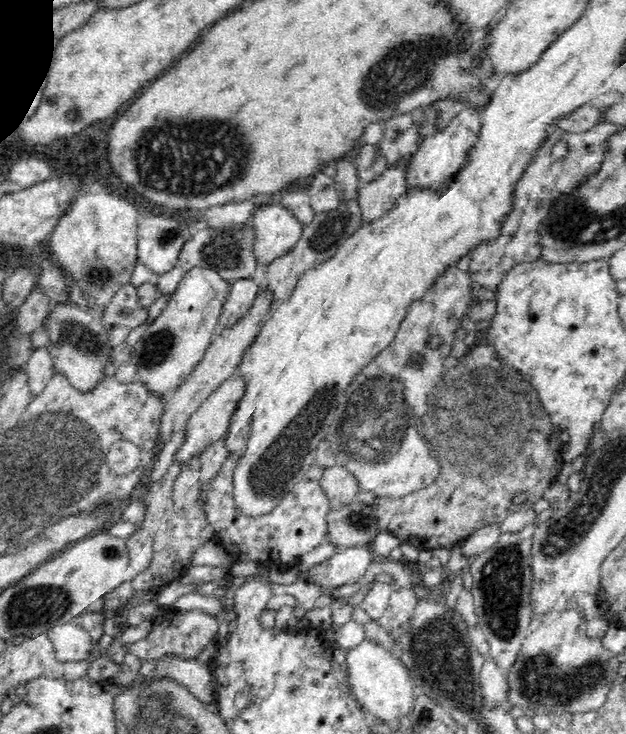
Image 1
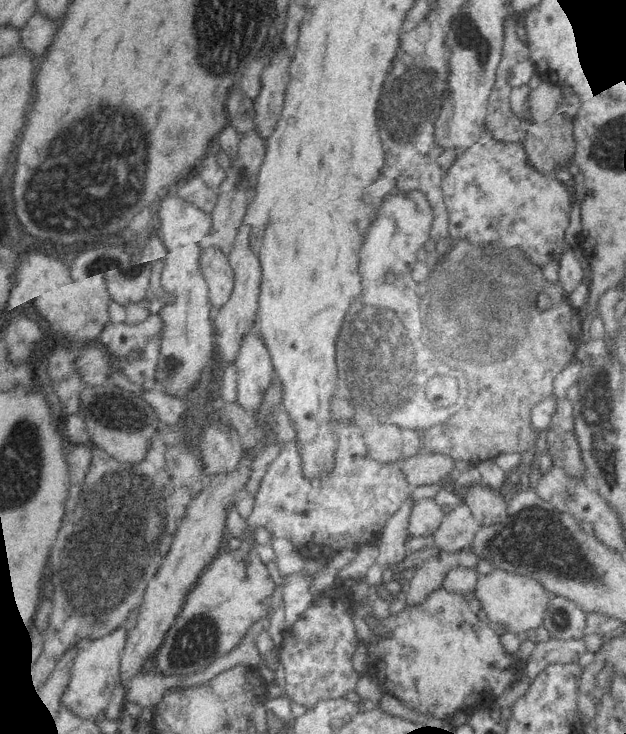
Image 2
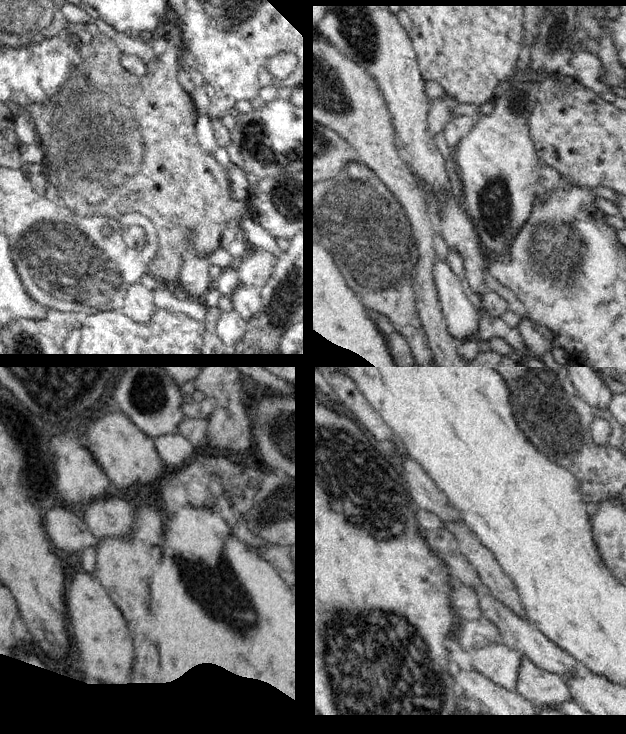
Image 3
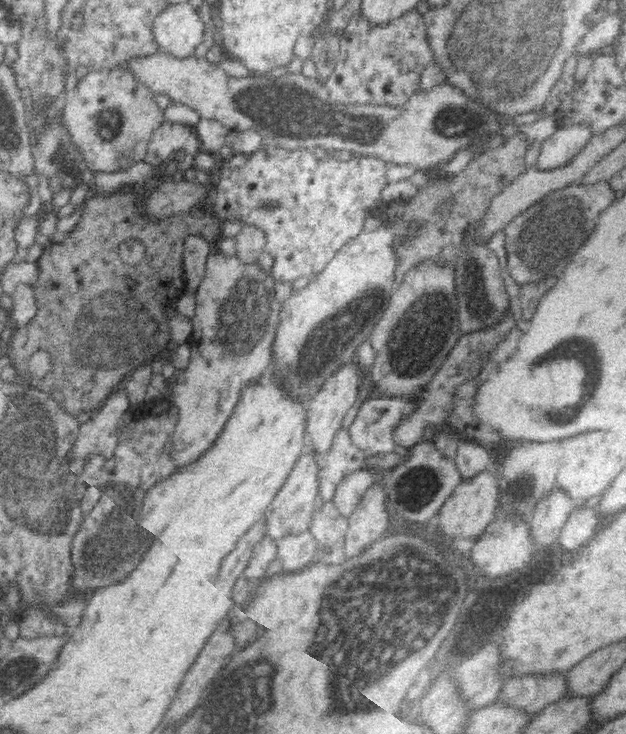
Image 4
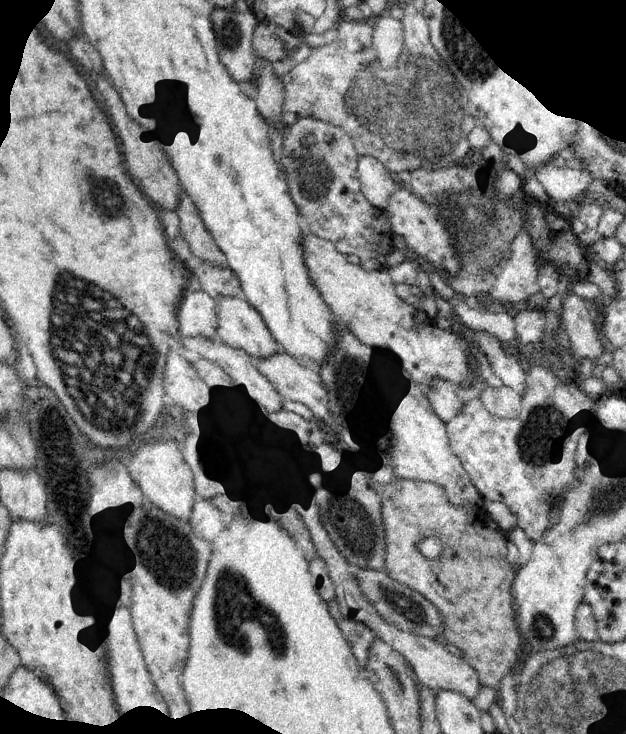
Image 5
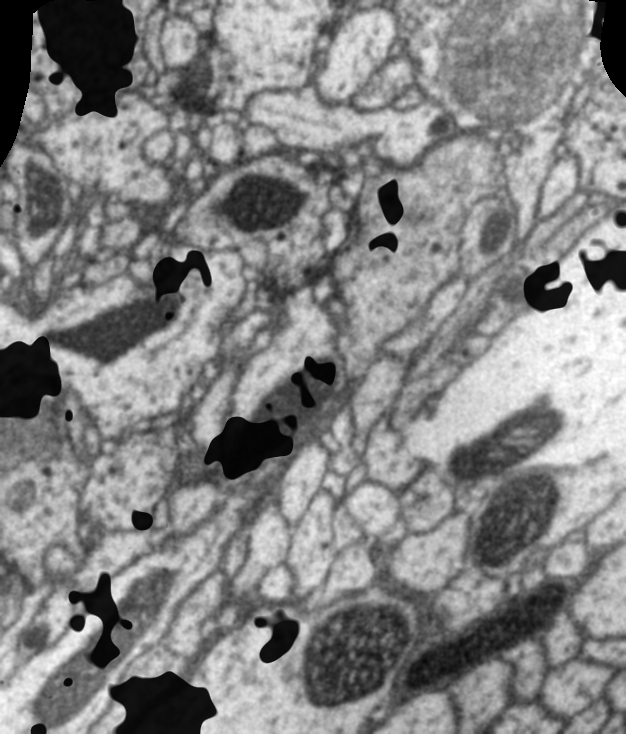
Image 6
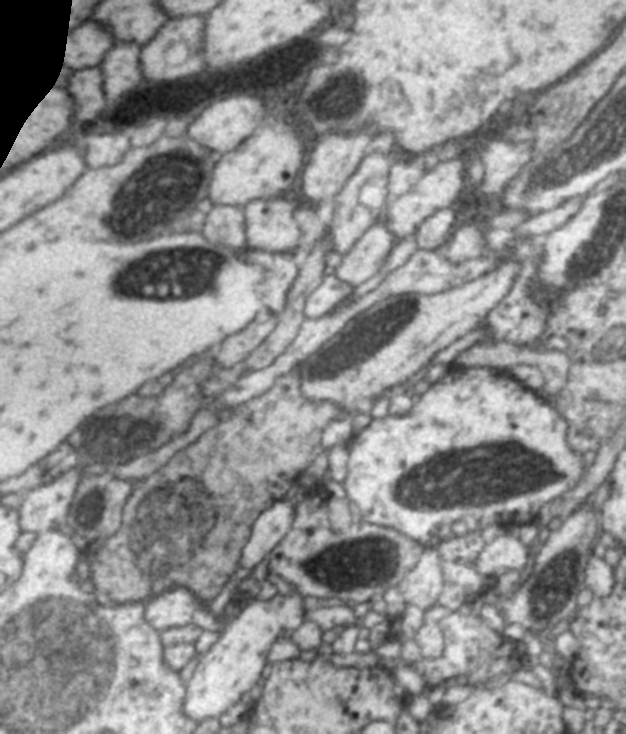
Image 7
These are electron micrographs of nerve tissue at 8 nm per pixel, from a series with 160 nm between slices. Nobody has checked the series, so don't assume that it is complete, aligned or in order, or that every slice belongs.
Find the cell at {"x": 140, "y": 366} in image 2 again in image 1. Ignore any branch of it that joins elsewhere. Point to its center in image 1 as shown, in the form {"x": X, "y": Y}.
{"x": 124, "y": 314}

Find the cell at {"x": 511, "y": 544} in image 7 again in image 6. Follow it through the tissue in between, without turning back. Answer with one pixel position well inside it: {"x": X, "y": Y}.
{"x": 124, "y": 234}

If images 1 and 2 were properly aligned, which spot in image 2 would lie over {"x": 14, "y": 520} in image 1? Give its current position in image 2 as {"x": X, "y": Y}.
{"x": 118, "y": 592}

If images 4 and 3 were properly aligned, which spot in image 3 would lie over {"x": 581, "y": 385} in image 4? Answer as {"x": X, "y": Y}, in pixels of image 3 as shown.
{"x": 195, "y": 571}

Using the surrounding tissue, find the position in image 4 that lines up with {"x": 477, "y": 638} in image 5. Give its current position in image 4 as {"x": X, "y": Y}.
{"x": 473, "y": 177}

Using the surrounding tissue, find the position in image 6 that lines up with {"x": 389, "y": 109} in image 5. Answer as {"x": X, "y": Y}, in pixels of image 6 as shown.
{"x": 30, "y": 472}

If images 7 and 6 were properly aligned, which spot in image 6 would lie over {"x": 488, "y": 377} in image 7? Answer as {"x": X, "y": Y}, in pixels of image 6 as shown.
{"x": 138, "y": 418}

